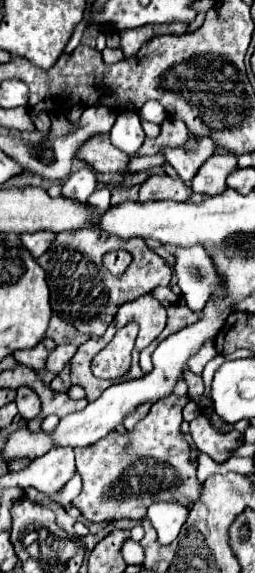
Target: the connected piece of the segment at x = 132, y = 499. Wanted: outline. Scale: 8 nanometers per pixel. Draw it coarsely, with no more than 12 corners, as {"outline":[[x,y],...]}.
{"outline":[[188,395],[78,447],[90,523],[144,519],[200,491],[180,429]]}

